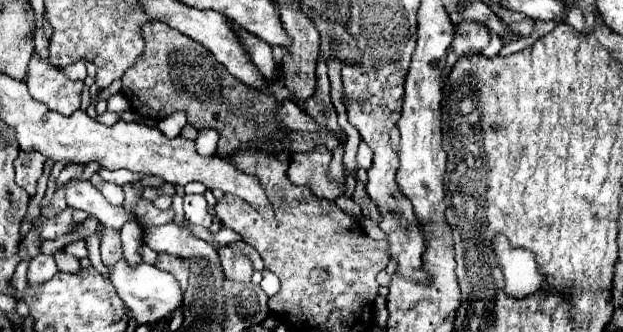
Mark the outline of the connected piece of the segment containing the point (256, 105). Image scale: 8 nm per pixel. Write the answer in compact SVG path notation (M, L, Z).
M161 21L147 23L143 27L143 37L143 55L121 79L121 93L131 101L135 113L159 121L175 111L185 111L187 121L193 127L215 129L219 133L219 157L231 157L239 149L255 149L267 155L293 155L289 149L293 135L287 125L277 121L277 101L273 95L265 95L259 89L237 81L215 61L209 49Z

